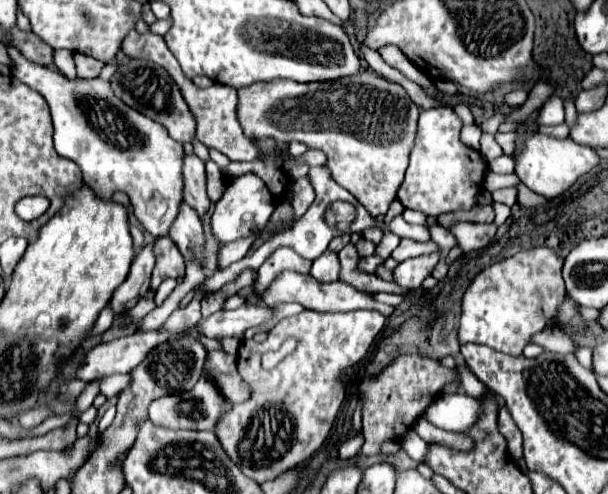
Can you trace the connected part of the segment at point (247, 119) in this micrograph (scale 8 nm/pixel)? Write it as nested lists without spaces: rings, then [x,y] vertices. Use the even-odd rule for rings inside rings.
[[[363,71],[359,75],[337,79],[331,83],[295,83],[287,79],[277,79],[271,83],[253,83],[237,91],[237,119],[243,133],[249,139],[273,137],[279,143],[301,141],[311,149],[323,149],[329,155],[327,167],[333,179],[345,187],[373,217],[385,215],[389,205],[397,197],[397,189],[403,183],[405,169],[409,165],[409,155],[415,145],[419,107],[409,99],[407,91],[379,77],[373,71]]]

